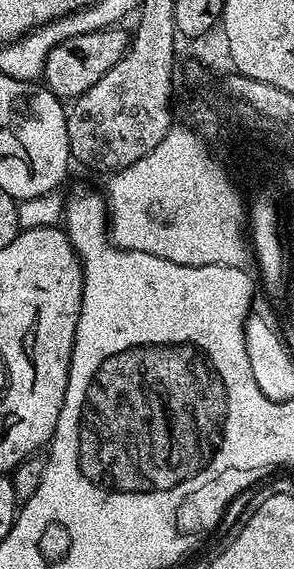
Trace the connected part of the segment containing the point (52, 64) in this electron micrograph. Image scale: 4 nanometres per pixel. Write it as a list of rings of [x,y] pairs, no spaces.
[[[123,26],[99,28],[93,33],[81,33],[57,44],[47,56],[44,63],[42,79],[52,94],[60,98],[78,98],[89,86],[93,86],[122,56],[127,55],[129,32]]]

